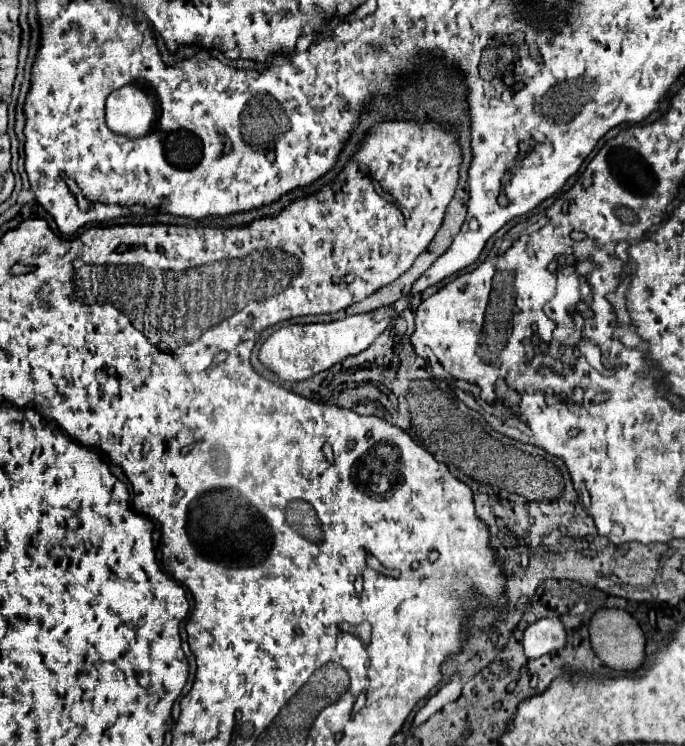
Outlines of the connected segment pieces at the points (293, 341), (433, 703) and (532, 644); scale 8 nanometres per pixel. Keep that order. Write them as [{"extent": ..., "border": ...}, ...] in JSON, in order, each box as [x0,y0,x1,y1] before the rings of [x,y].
[{"extent":[260,314,358,382],"border":[[[358,314],[356,316],[348,316],[344,320],[336,320],[336,322],[326,322],[326,324],[292,324],[292,326],[284,326],[280,330],[276,330],[260,348],[260,362],[270,368],[272,372],[276,372],[282,380],[290,380],[290,382],[298,382],[298,380],[306,380],[318,372],[328,370],[330,366],[338,364],[340,360],[344,360],[346,356],[354,356],[358,354]]]},{"extent":[414,676,462,726],"border":[[[454,676],[446,686],[442,686],[428,702],[424,708],[418,710],[416,718],[414,718],[414,726],[422,724],[422,720],[428,720],[428,716],[432,716],[432,712],[438,712],[442,706],[446,706],[448,702],[456,700],[460,696],[460,690],[462,690],[462,682],[458,676]]]},{"extent":[524,618,566,656],"border":[[[542,618],[526,628],[524,632],[524,654],[544,656],[558,652],[566,646],[566,628],[560,618]]]}]

